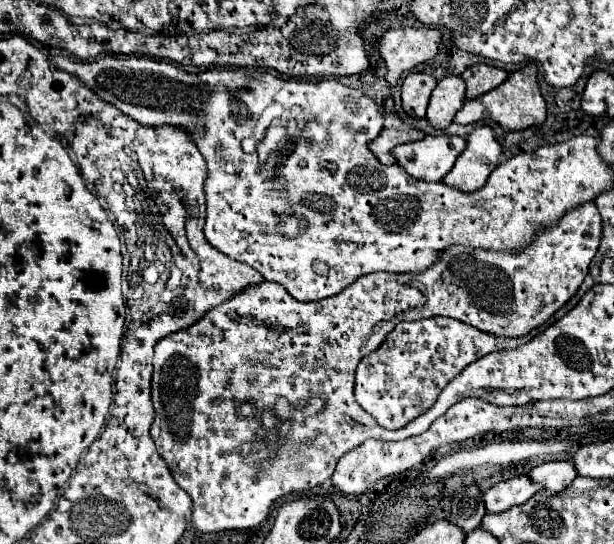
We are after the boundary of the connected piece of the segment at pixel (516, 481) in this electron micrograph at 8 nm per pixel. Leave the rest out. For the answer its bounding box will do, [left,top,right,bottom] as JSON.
[485,476,541,514]

